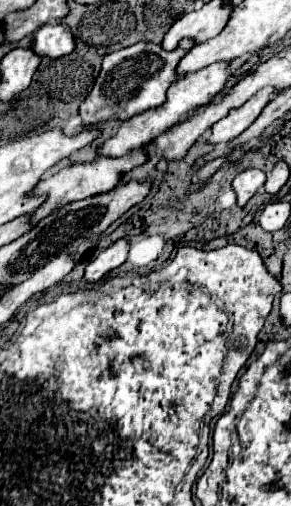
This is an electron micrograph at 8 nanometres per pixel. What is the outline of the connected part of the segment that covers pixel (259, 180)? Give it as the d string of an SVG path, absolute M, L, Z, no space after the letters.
M246 169L242 173L236 175L236 179L232 181L232 187L238 195L238 205L244 207L250 197L264 185L266 181L266 173L262 169Z

